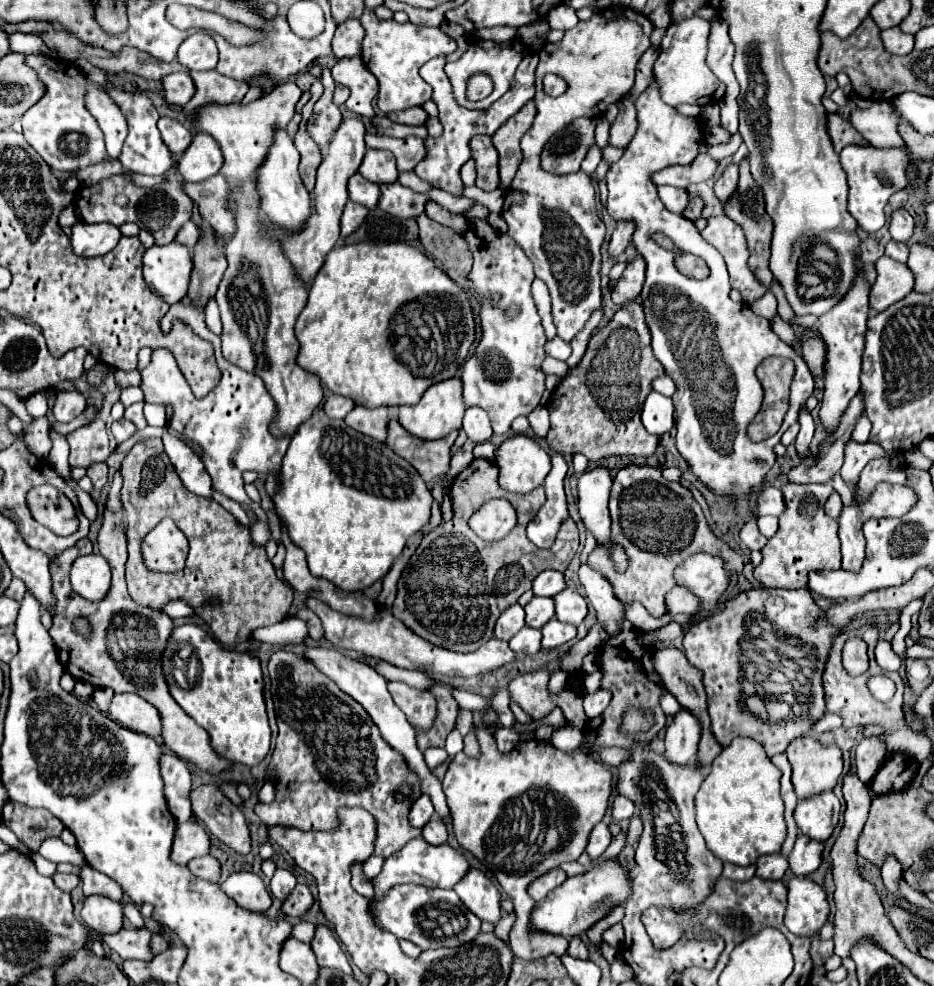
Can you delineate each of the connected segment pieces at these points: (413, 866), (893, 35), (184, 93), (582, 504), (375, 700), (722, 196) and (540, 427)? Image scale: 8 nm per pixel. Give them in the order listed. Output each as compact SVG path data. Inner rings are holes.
M416 838L416 840L410 840L410 844L406 844L406 848L402 848L402 852L396 852L394 856L386 858L382 872L374 880L376 896L382 896L382 892L386 892L386 888L400 884L400 882L418 882L428 888L454 888L454 884L460 882L462 876L468 874L468 870L470 870L468 860L452 846L448 846L448 844L432 846L432 844L424 842L424 838Z
M888 28L882 32L882 42L884 42L884 48L892 54L898 54L898 56L904 56L908 54L914 46L914 36L910 34L904 34L900 28Z
M178 72L178 74L164 76L162 86L164 86L166 104L170 104L170 106L184 106L196 92L194 82L190 80L188 72Z
M608 466L586 470L578 478L578 510L586 528L596 536L596 542L610 548L610 556L620 572L626 570L626 554L620 546L610 544L610 514L608 496L612 488L612 474Z
M306 646L304 650L304 656L308 660L312 660L328 678L332 678L338 688L342 692L346 692L348 696L352 696L356 702L360 702L364 706L364 710L370 714L370 718L376 722L382 738L392 744L392 748L396 748L398 752L402 752L402 756L406 756L406 762L410 764L410 770L414 770L420 780L422 780L422 792L428 794L434 802L434 808L436 808L436 814L440 818L450 818L448 814L448 808L446 808L446 798L444 798L444 792L442 792L442 784L432 776L432 772L426 768L426 762L424 762L424 756L422 752L416 748L416 740L414 740L414 728L408 724L406 716L400 712L400 708L394 704L390 692L386 690L386 678L382 678L374 668L366 666L364 662L356 660L356 658L350 658L334 648L318 648L318 646Z
M730 164L726 166L724 174L714 184L714 194L720 202L728 202L730 196L738 190L738 166Z
M537 406L530 414L528 414L528 422L534 430L536 436L546 436L548 430L550 430L550 424L548 424L548 409L546 406Z

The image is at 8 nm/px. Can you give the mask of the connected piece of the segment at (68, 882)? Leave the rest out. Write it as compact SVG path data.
M58 872L52 876L52 880L54 880L54 884L56 884L60 890L66 890L66 892L74 890L74 888L78 886L78 882L80 882L80 878L74 876L74 874L58 874Z

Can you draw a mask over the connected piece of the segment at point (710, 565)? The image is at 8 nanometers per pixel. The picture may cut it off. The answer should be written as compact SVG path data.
M696 554L690 560L686 560L682 566L676 568L676 580L680 586L686 586L692 594L702 598L702 612L698 612L698 616L706 616L716 608L718 596L726 590L728 586L728 572L722 566L722 560L710 556L710 554Z

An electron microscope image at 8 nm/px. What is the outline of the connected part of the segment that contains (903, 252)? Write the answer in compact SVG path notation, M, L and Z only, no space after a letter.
M890 240L890 242L886 244L886 254L888 254L890 258L894 258L894 260L906 262L906 258L908 258L908 246L906 246L906 244L898 244L898 242Z

